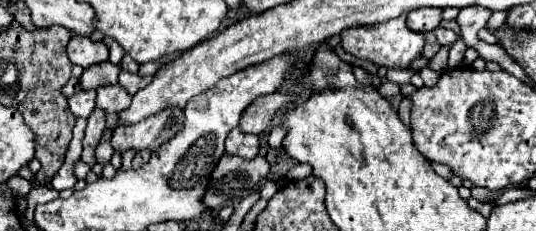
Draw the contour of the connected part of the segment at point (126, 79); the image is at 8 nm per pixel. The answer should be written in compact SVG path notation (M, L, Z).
M121 71L121 75L119 75L119 85L121 85L121 87L125 87L125 89L127 89L127 93L135 95L139 89L147 87L147 85L151 83L151 79L153 79L153 77L141 77L141 75L137 75L137 73Z

